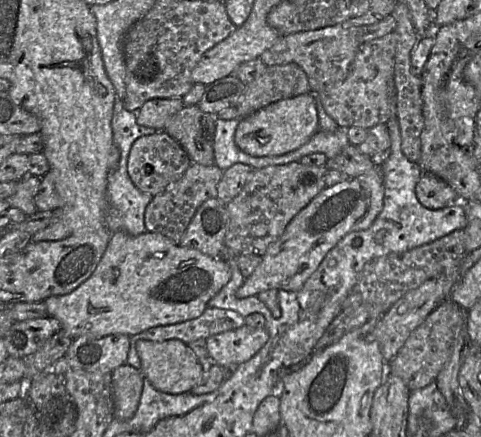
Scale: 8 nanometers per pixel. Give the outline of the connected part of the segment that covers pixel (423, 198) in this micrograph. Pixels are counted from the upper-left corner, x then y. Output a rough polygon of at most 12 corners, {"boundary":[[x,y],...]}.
{"boundary":[[432,173],[415,186],[421,205],[438,210],[459,204],[454,189]]}

